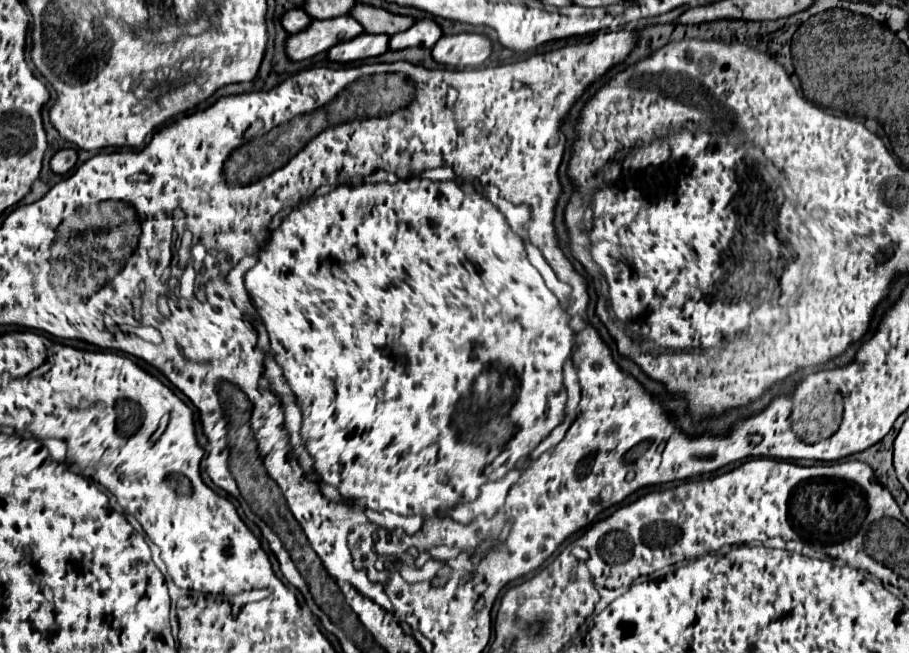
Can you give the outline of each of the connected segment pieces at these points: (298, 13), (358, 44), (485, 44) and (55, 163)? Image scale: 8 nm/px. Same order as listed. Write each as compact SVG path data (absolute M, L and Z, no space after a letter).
M292 8L282 16L282 26L288 34L302 32L304 28L308 28L310 22L312 22L312 18L302 8Z
M360 34L352 40L340 42L338 46L328 50L328 60L332 62L354 62L354 60L366 60L380 56L388 50L388 36L384 34Z
M484 34L442 36L432 48L432 58L450 66L480 66L490 56L490 40Z
M72 148L60 150L60 152L54 154L54 158L52 158L52 162L50 162L50 168L52 168L56 174L66 174L70 168L74 168L76 160L78 160L76 150L72 150Z

